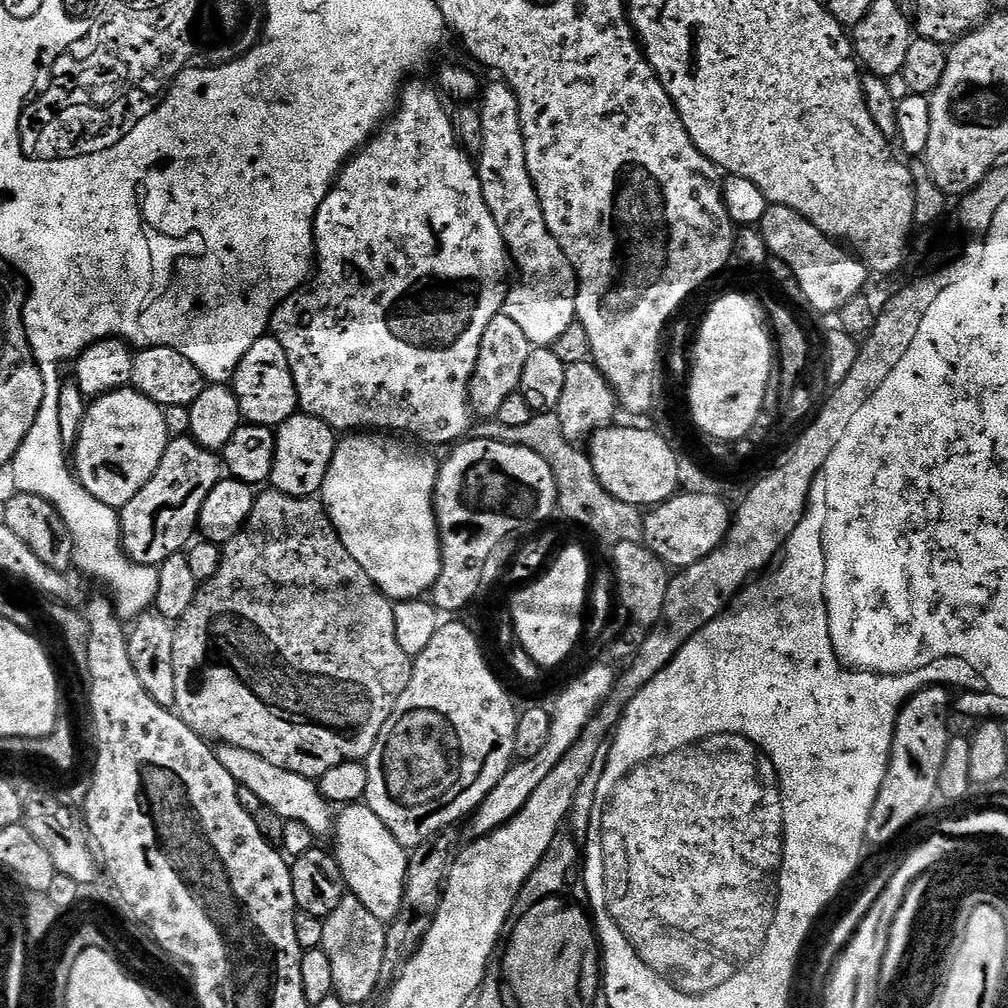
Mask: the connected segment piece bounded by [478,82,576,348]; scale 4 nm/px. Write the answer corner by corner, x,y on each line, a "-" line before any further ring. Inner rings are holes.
495,83
483,89
478,104
482,118
478,175
484,202
508,245
515,267
516,264
520,267
520,281
507,289
502,312
526,334
532,345
546,348
554,345
576,323
575,273
546,226
536,187
528,173
516,96
510,85

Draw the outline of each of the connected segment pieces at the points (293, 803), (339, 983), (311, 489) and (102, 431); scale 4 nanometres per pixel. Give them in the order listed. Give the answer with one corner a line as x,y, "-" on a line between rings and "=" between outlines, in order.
220,746
215,749
218,762
222,762
223,768
230,773
230,778
234,778
237,785
245,793
257,796
261,800
263,807
278,815
285,822
293,820
302,826
306,826
312,832
313,837
320,838
333,831
334,828
334,808
324,799
320,793
317,781
307,776
299,776
279,768
263,760
256,754
250,754
248,750
241,748
230,748
=
351,894
345,895
338,910
334,910
334,914
330,914
324,920
322,947
330,962
332,991
338,999
344,1001
345,1005
364,1004
372,995
377,994
379,989
378,974
381,973
382,954
385,953
386,947
385,927
383,921
374,918
374,914
370,914
370,910
366,910
366,906
362,906
359,898
=
303,414
294,415
282,422
275,429
275,433
276,449
271,487
287,496
315,497
330,470
330,462
334,458
334,450
338,443
337,433
326,422
=
131,386
95,397
88,404
74,449
74,475
98,502
119,510
150,482
170,439
164,411

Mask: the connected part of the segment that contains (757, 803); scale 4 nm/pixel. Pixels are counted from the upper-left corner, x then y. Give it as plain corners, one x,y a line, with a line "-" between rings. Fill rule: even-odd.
708,732
708,736
696,736
696,740
688,740
688,744
680,744
680,748
672,748
672,752
654,751
647,753
646,760
640,760
637,764
632,764
616,784
612,784
609,792
596,794
595,815
598,817
598,831
602,842
602,854
604,855
604,873
606,874
606,902
608,903
608,913
612,916
612,921
620,927
620,933
624,935
627,947
632,947
640,957
639,963
650,966
650,970
663,978
668,984
673,984
680,992
685,992
688,996
705,996
710,994
710,990
718,990
734,974
738,974
747,964
752,962
758,954
764,952
764,947
768,945
768,940
772,936
772,928
776,928
776,916
780,916
780,896
784,896
784,860
788,860
788,804
784,804
784,776
780,776
780,768
776,768
776,760
772,760
768,748
760,744
760,740
752,740
752,736
744,736
744,732

